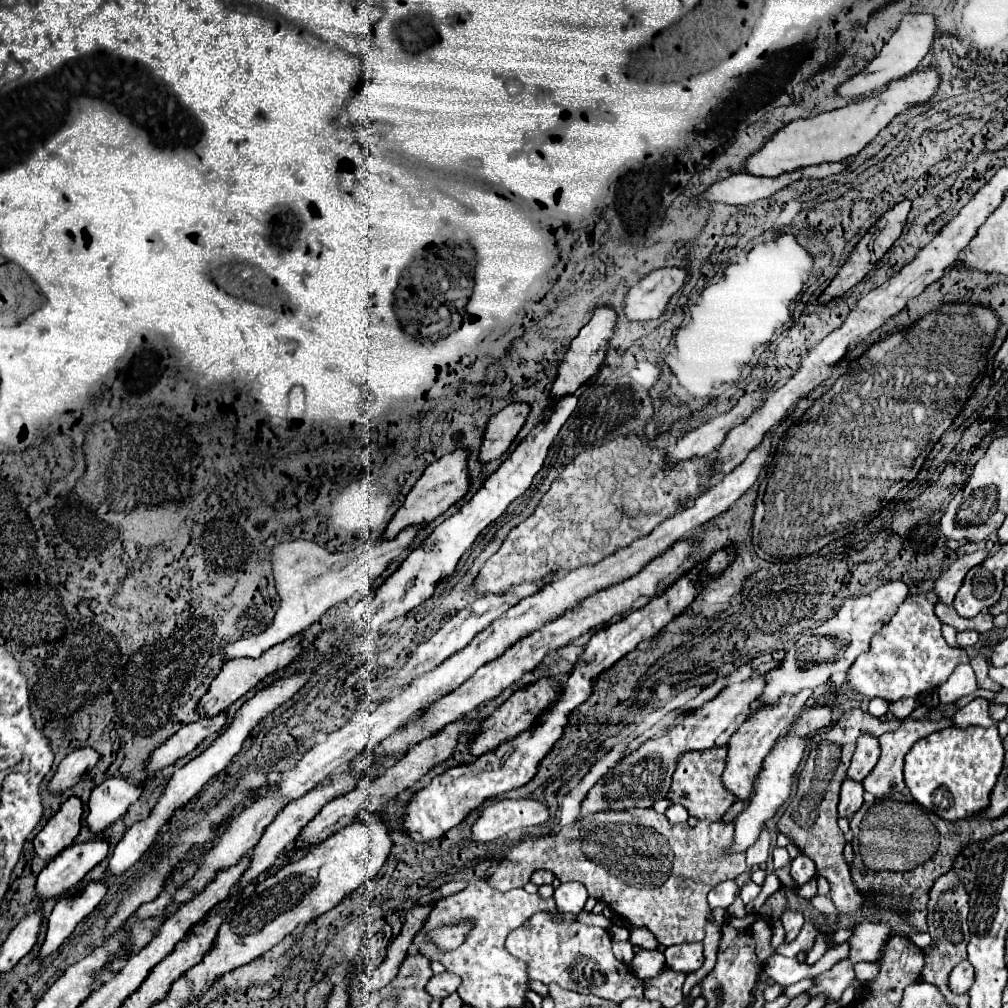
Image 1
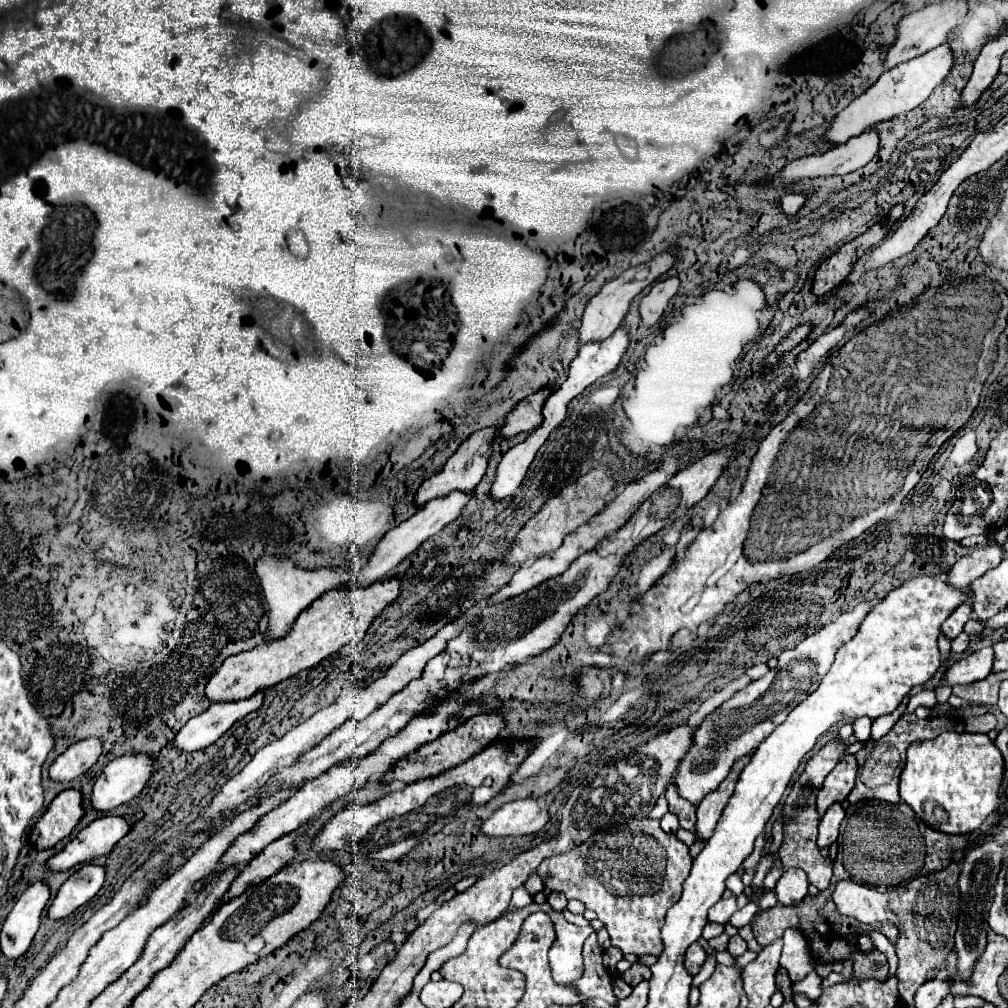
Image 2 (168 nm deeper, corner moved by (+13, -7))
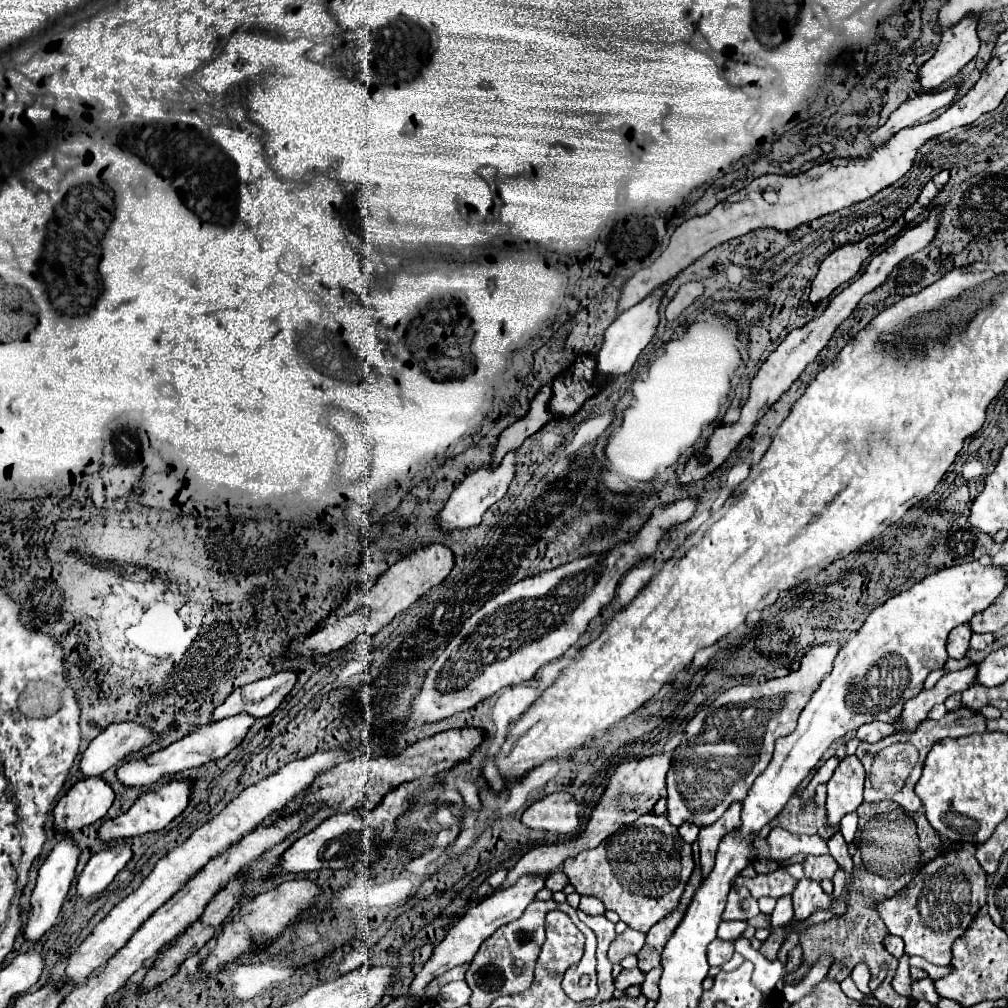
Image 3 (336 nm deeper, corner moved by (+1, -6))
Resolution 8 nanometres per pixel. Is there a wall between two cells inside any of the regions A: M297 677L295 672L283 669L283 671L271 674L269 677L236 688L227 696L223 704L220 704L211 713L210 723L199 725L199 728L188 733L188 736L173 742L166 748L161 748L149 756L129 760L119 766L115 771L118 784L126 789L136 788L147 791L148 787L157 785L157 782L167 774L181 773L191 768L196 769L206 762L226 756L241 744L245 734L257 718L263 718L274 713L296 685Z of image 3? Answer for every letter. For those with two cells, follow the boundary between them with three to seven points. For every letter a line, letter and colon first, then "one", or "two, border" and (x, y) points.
A: two, border (256, 718), (248, 714), (237, 714), (211, 722)

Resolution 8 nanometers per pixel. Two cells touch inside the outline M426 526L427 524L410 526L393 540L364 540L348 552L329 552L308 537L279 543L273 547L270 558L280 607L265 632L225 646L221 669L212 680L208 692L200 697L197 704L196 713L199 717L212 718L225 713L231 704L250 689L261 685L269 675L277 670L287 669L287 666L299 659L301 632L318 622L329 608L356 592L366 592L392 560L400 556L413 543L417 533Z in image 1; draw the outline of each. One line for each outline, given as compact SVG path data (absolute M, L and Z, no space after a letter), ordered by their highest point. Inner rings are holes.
M427 524L410 526L393 540L364 540L348 552L329 552L308 537L277 544L271 549L270 558L280 607L265 632L225 646L221 663L235 658L256 658L273 646L301 635L301 632L318 622L329 608L350 598L352 594L366 592L392 560L400 556L413 543L417 533L426 526Z
M301 635L293 636L287 641L266 650L256 658L235 658L235 660L223 663L219 673L212 680L208 692L200 697L196 713L201 718L212 718L212 716L225 713L231 704L234 704L241 696L249 692L250 689L259 684L261 685L269 675L277 672L277 670L287 669L287 666L299 659L299 655L301 655L300 639Z

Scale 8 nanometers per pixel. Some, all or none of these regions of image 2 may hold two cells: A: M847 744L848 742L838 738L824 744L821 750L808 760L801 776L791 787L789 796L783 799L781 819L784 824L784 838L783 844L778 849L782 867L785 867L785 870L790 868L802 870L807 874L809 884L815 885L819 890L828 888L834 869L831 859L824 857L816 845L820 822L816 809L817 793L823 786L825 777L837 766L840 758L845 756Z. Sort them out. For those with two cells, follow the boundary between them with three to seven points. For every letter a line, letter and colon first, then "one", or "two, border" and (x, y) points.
A: one

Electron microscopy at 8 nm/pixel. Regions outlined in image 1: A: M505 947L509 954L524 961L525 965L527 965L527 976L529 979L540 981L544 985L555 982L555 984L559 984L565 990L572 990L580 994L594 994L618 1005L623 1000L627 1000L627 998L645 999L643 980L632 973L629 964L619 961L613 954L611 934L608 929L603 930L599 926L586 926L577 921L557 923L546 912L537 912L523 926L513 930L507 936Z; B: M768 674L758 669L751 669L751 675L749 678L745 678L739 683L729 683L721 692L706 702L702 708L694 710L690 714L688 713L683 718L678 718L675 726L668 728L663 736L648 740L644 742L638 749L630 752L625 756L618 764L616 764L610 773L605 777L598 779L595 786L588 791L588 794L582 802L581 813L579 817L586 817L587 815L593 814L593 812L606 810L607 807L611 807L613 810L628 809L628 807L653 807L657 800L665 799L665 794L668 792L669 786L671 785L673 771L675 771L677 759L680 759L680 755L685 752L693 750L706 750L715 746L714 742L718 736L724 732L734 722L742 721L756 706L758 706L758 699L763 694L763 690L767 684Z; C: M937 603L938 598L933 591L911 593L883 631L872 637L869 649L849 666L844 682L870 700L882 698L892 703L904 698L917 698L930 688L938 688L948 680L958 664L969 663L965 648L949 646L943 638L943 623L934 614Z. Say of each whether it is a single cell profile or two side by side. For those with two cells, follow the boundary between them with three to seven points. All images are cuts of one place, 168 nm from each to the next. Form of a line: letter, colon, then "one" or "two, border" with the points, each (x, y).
A: one
B: one
C: one

